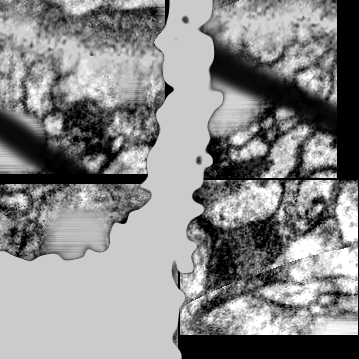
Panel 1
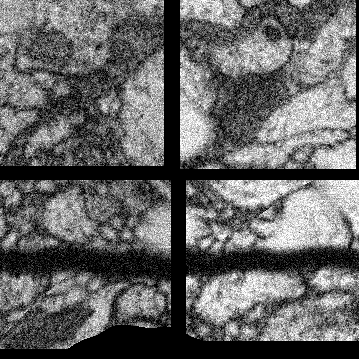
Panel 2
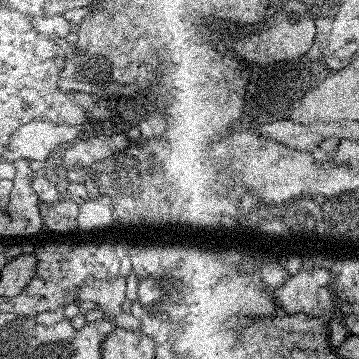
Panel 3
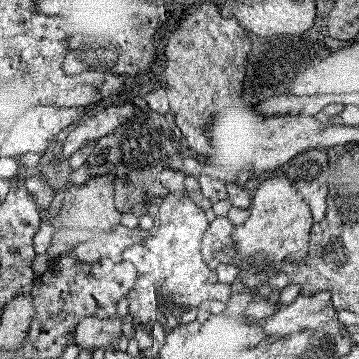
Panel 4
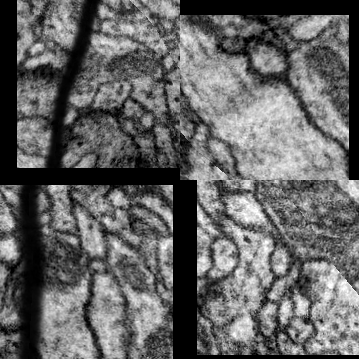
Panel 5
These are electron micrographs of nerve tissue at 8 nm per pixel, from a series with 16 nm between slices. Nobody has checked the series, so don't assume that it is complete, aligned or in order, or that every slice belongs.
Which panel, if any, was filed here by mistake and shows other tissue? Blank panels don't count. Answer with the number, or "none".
5

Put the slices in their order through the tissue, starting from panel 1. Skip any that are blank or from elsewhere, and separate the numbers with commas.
1, 3, 2, 4

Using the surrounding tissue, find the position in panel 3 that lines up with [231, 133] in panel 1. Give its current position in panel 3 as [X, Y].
[40, 313]

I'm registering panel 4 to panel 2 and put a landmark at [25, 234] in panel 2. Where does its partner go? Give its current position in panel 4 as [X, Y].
[58, 229]

